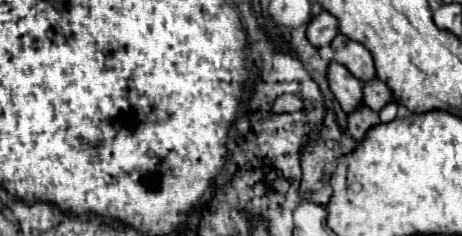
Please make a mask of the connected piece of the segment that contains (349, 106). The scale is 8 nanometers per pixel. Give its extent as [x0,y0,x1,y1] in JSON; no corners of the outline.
[329,61,365,113]

